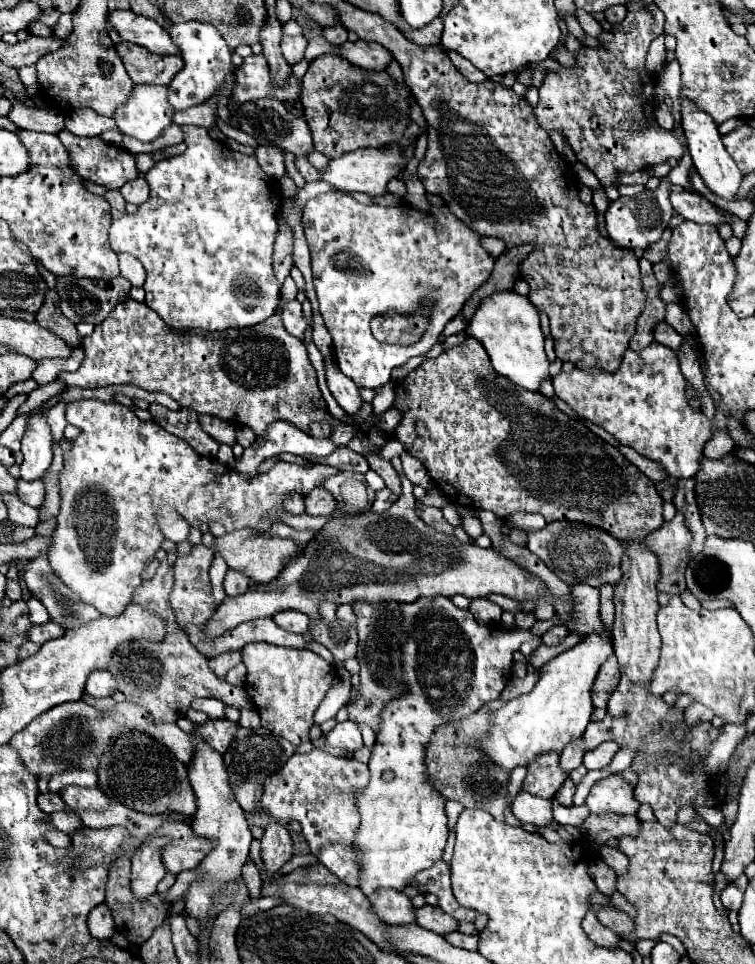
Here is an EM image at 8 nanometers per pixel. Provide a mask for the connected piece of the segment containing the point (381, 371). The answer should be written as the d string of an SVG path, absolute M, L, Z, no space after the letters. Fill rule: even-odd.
M328 192L328 194L320 194L312 200L306 202L304 206L304 216L302 216L302 224L304 224L304 232L306 232L306 240L308 240L308 246L310 246L310 254L312 254L312 272L314 272L314 288L316 288L316 296L318 296L318 302L320 302L320 314L324 318L324 324L328 328L328 332L332 334L332 340L334 340L334 350L336 350L336 360L338 360L338 366L340 370L354 380L354 384L358 388L380 388L382 384L386 384L390 380L390 372L394 366L402 366L408 358L412 356L424 356L436 342L438 342L438 336L440 332L444 330L444 326L462 310L464 302L472 296L472 292L482 286L482 282L486 282L486 278L492 274L492 268L494 268L494 258L482 248L480 240L482 236L474 230L470 230L464 222L460 222L458 218L454 218L454 214L450 214L448 206L432 206L427 212L422 210L416 210L416 208L408 208L408 206L390 206L390 208L384 208L384 206L376 206L376 204L360 204L356 202L354 198L350 198L348 194L342 194L342 192ZM422 304L430 304L430 312L428 312L428 326L426 326L426 334L412 346L408 348L400 348L400 346L392 346L392 344L380 344L372 332L370 332L370 320L378 314L384 314L388 310L394 310L394 312L402 312L402 314L416 314L416 310L422 306Z

